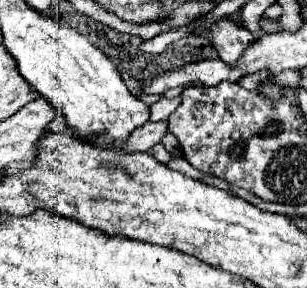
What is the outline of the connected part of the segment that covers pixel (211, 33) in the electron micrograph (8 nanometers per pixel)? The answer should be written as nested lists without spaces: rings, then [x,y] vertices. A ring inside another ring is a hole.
[[[220,20],[212,24],[206,30],[206,38],[214,44],[214,48],[220,54],[220,60],[224,60],[228,66],[236,66],[244,50],[256,42],[256,36],[248,32],[242,26],[236,26],[230,20]]]

